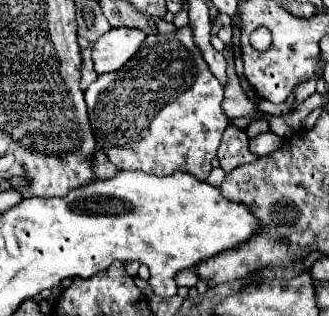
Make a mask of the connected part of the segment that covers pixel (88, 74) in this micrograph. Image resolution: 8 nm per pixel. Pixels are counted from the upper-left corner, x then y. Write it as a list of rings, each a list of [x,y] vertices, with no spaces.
[[[85,48],[81,50],[81,56],[83,56],[83,68],[81,68],[81,90],[85,92],[87,86],[91,82],[97,80],[97,74],[93,70],[93,60],[91,60],[91,48]]]

